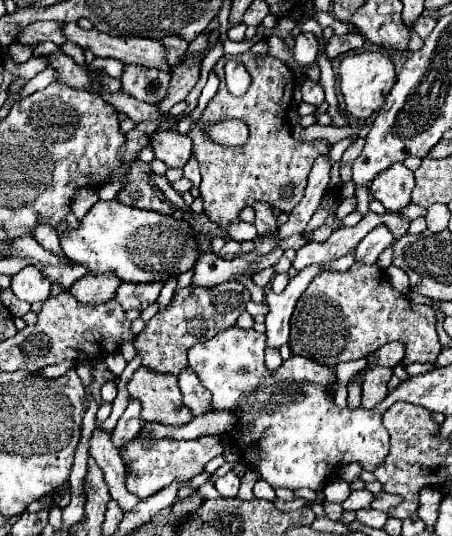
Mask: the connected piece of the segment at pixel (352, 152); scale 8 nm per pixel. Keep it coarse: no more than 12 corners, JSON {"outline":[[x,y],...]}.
{"outline":[[364,137],[356,139],[346,153],[340,163],[354,161],[364,147]]}

